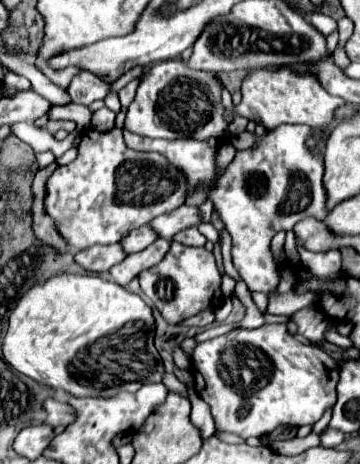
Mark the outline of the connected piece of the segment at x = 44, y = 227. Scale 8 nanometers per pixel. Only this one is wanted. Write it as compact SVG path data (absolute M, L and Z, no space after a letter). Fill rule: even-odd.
M53 163L45 169L39 169L35 179L33 179L33 207L31 207L31 211L33 211L33 233L41 243L53 247L57 253L65 253L67 245L61 239L61 235L57 233L57 229L53 229L53 221L51 221L51 217L47 217L47 213L43 209L45 181L53 173L55 167L57 167L57 163Z

